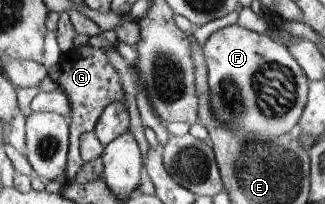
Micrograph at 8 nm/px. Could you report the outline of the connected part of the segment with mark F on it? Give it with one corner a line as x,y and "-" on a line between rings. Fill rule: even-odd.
233,24
213,32
203,46
207,60
211,104
217,120
231,128
238,137
275,139
284,136
298,124
303,115
308,95
308,80
297,62
289,55
285,45
273,42
269,37
250,32

